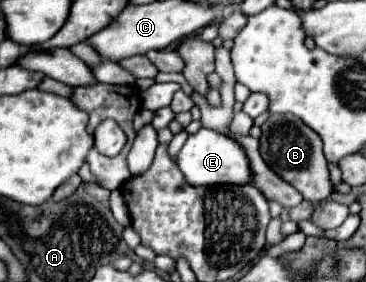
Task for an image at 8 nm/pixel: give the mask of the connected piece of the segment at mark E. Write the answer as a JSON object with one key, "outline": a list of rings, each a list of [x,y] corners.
{"outline":[[[200,128],[196,134],[190,134],[186,144],[182,146],[178,154],[178,166],[192,186],[204,186],[204,184],[252,184],[250,176],[250,160],[244,148],[230,136],[220,134],[216,130]]]}

